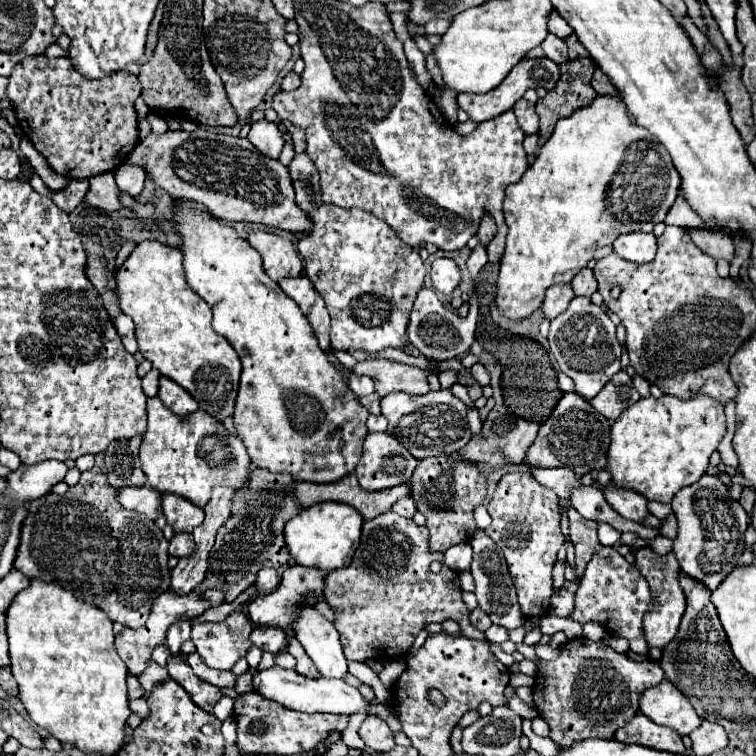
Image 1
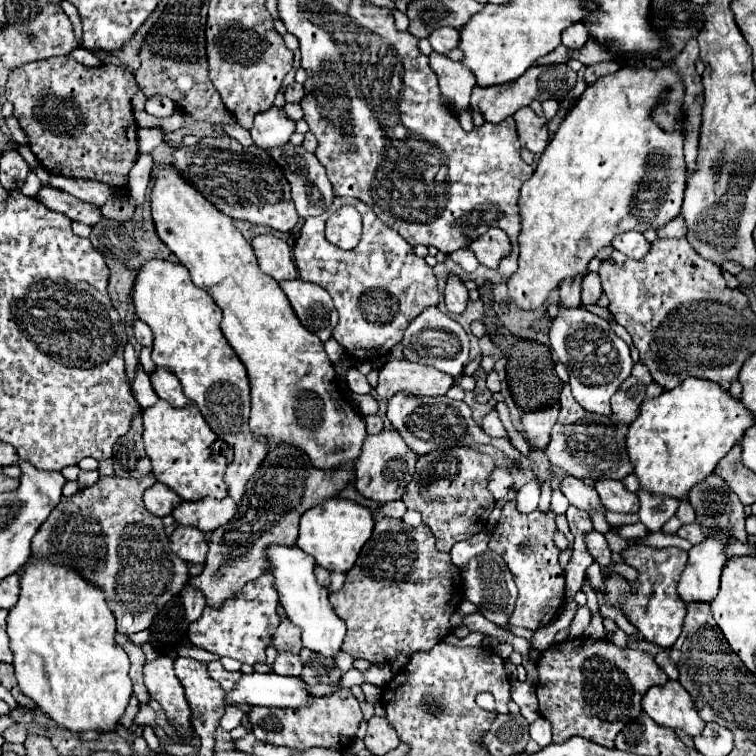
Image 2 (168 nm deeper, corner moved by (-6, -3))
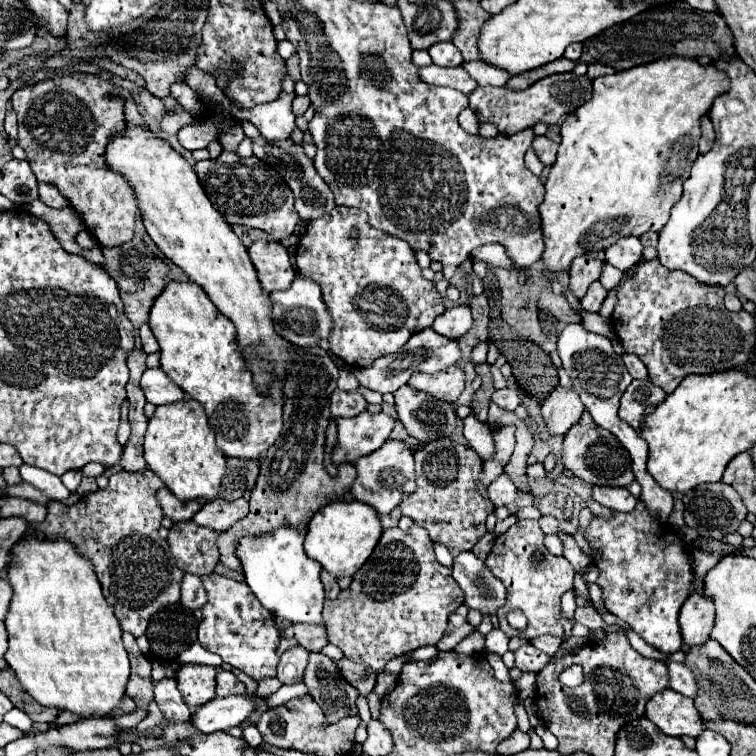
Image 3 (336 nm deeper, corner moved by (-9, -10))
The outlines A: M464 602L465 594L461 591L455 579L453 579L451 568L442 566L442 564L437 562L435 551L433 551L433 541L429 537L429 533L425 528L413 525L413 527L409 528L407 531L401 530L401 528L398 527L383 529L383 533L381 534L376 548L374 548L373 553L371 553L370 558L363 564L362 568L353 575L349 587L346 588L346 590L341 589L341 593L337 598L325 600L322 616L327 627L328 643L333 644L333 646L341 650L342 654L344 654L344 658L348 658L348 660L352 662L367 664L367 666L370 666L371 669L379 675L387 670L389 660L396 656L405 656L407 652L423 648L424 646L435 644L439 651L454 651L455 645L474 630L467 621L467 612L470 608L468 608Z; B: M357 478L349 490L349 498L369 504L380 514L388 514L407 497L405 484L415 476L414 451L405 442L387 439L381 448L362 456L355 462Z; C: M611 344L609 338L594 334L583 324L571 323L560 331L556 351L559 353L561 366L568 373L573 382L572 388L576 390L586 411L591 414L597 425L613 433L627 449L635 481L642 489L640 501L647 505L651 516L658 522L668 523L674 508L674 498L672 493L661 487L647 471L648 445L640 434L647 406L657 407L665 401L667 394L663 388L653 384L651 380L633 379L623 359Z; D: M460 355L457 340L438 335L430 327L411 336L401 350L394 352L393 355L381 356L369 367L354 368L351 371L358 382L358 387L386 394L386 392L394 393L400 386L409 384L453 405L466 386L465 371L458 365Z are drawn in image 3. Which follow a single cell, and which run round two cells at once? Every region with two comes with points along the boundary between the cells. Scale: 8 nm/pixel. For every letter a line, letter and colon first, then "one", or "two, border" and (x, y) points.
A: two, border (463, 602), (448, 617), (443, 634), (435, 644)
B: one
C: two, border (634, 379), (620, 396), (617, 414), (639, 431)
D: two, border (457, 365), (453, 364), (432, 373), (415, 371), (409, 377), (408, 383)

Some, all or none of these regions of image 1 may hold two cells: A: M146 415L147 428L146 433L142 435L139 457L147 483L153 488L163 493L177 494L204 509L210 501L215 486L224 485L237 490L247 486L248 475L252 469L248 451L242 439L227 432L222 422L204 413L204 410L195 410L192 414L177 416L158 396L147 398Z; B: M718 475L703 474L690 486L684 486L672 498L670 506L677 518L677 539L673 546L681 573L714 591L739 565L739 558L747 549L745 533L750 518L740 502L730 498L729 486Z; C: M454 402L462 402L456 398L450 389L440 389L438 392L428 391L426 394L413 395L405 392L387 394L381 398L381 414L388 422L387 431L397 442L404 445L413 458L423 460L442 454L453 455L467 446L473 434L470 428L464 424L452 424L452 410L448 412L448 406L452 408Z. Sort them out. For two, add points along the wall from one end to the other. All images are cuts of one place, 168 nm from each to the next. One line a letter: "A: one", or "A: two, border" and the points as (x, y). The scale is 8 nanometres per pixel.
A: one
B: one
C: one

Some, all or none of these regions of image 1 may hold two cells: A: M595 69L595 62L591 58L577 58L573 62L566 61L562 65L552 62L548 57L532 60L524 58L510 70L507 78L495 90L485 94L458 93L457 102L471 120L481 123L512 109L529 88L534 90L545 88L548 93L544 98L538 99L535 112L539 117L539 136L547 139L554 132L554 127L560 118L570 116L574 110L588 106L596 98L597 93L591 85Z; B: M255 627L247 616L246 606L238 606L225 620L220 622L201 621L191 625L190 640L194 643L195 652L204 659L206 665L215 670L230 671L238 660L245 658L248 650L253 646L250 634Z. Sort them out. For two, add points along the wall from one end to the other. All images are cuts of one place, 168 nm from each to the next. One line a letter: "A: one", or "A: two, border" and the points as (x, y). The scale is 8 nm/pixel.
A: two, border (559, 65), (559, 78), (548, 91)
B: one

